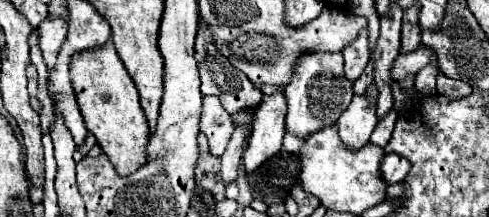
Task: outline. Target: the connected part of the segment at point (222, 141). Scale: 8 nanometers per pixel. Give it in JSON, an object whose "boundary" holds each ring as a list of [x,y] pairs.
{"boundary":[[[217,96],[203,98],[203,114],[201,114],[201,132],[209,140],[209,150],[215,156],[221,156],[231,140],[235,124],[231,114],[221,106]]]}

